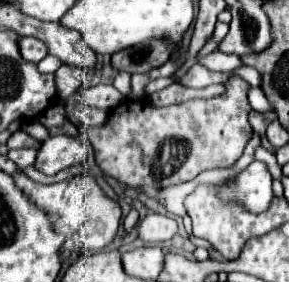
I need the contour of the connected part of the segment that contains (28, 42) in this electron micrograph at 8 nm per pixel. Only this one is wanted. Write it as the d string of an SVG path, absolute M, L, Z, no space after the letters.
M20 37L20 53L26 61L38 63L48 55L48 47L46 47L46 43L38 41L36 37Z

